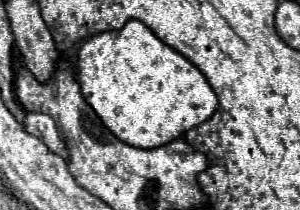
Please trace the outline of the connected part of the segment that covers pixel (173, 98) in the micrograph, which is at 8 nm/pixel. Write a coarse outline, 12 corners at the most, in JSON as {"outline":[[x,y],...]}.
{"outline":[[140,20],[78,52],[84,100],[136,148],[208,120],[204,74]]}

